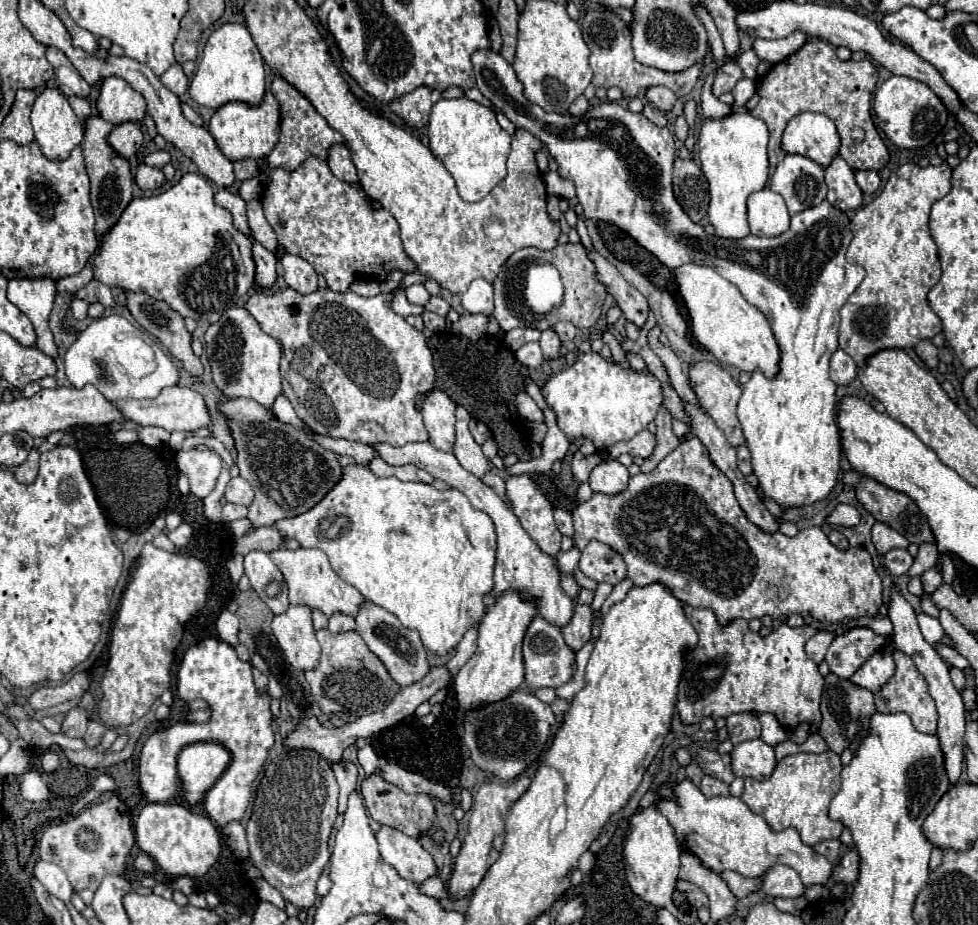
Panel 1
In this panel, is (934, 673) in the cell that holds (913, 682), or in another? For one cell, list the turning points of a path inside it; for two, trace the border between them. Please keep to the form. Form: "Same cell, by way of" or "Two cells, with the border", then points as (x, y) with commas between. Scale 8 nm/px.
Two cells, with the border (906, 656), (909, 656), (910, 660), (914, 661), (918, 672), (925, 676), (930, 696), (934, 699), (934, 704)

